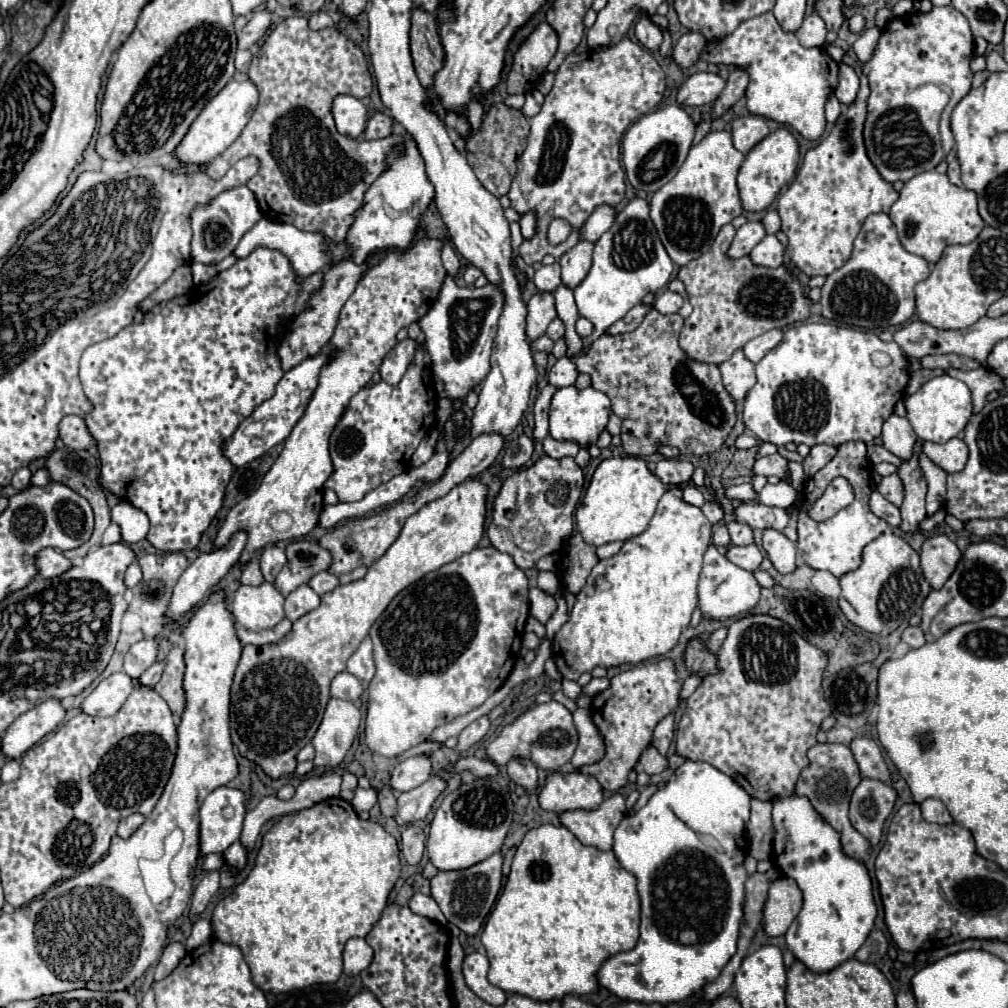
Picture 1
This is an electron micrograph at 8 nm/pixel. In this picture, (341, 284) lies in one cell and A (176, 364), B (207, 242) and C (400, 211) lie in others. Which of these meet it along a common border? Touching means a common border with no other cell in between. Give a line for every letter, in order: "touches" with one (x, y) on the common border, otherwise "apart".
A: touches (293, 320)
B: apart
C: touches (356, 263)

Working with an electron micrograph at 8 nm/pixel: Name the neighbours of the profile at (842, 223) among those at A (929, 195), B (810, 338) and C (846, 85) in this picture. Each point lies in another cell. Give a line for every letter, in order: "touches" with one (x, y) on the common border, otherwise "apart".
A: touches (893, 202)
B: apart
C: touches (853, 69)

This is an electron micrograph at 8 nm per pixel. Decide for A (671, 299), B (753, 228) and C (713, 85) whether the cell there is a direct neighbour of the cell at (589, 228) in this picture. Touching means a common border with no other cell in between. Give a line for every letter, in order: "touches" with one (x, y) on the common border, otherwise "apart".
A: apart
B: apart
C: apart

